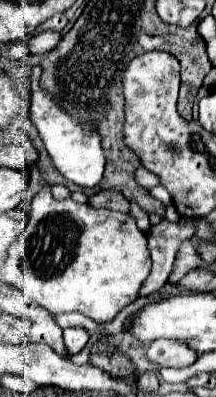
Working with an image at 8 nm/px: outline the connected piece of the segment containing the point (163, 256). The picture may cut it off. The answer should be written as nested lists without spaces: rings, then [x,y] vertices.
[[[162,220],[158,226],[150,228],[148,248],[152,252],[152,272],[144,280],[138,298],[150,296],[152,292],[160,290],[166,284],[180,242],[184,238],[194,236],[194,222],[196,220],[182,220],[182,224],[176,224],[176,222]]]

